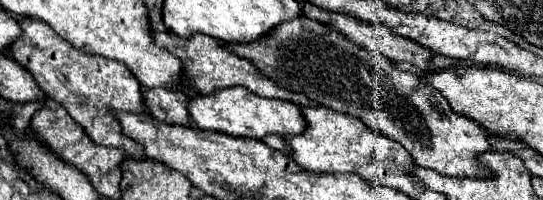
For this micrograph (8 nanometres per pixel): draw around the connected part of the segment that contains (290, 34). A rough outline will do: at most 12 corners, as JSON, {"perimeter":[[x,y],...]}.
{"perimeter":[[306,16],[226,44],[414,162],[494,178],[484,128]]}

